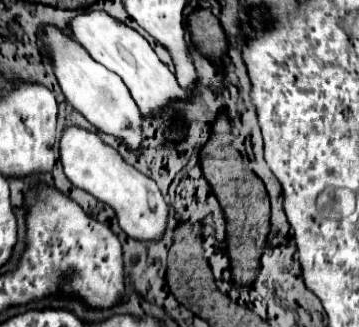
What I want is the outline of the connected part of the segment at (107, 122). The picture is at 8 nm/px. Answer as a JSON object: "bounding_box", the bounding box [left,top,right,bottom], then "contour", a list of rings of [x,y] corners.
{"bounding_box":[41,27,141,151],"contour":[[[43,27],[41,29],[41,39],[45,43],[45,49],[51,53],[53,67],[57,81],[61,85],[63,95],[67,101],[99,131],[99,133],[109,133],[125,143],[129,151],[141,151],[141,115],[135,105],[135,101],[129,95],[129,89],[121,81],[119,75],[111,73],[107,67],[99,65],[83,45],[79,45],[75,39],[65,37],[57,27]]]}

